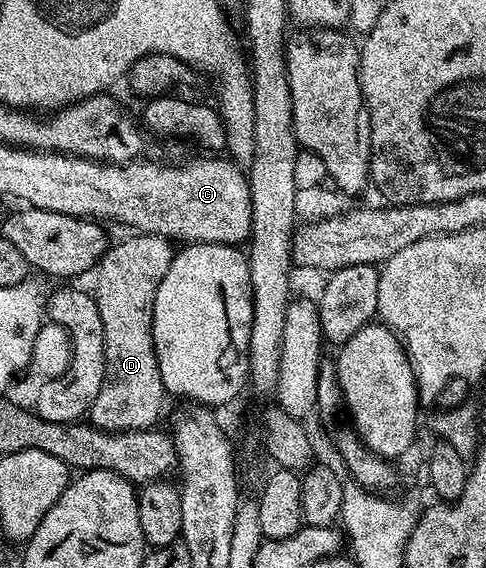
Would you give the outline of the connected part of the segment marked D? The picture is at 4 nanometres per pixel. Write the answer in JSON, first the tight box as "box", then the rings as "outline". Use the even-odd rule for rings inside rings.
{"box":[87,234,174,432],"outline":[[[132,234],[129,240],[113,243],[100,257],[95,269],[96,288],[94,295],[98,306],[98,315],[102,318],[102,338],[104,339],[104,377],[102,390],[98,390],[98,398],[94,398],[87,419],[93,428],[102,428],[105,432],[131,430],[134,428],[151,428],[157,423],[160,411],[164,408],[166,393],[162,374],[158,370],[158,358],[154,350],[152,323],[154,322],[154,298],[158,294],[158,286],[162,286],[162,278],[166,278],[166,270],[170,270],[170,262],[174,255],[173,241],[164,236],[146,236]]]}

